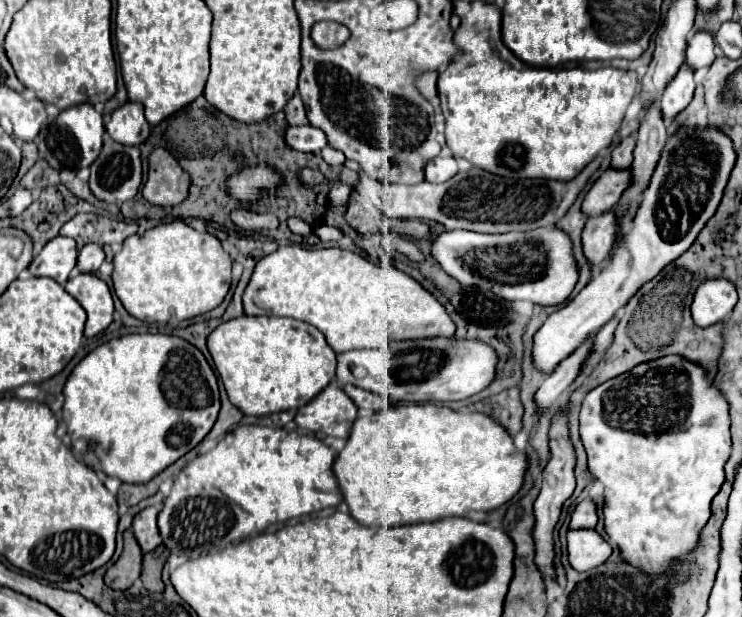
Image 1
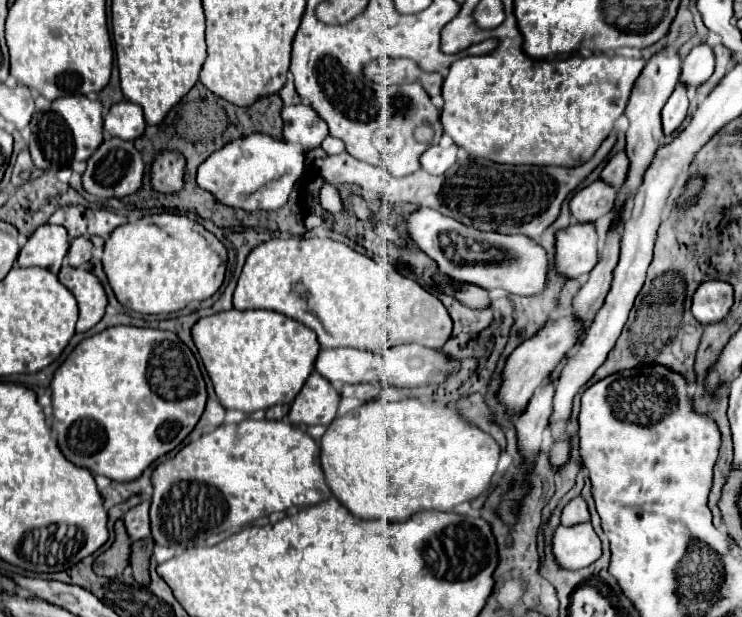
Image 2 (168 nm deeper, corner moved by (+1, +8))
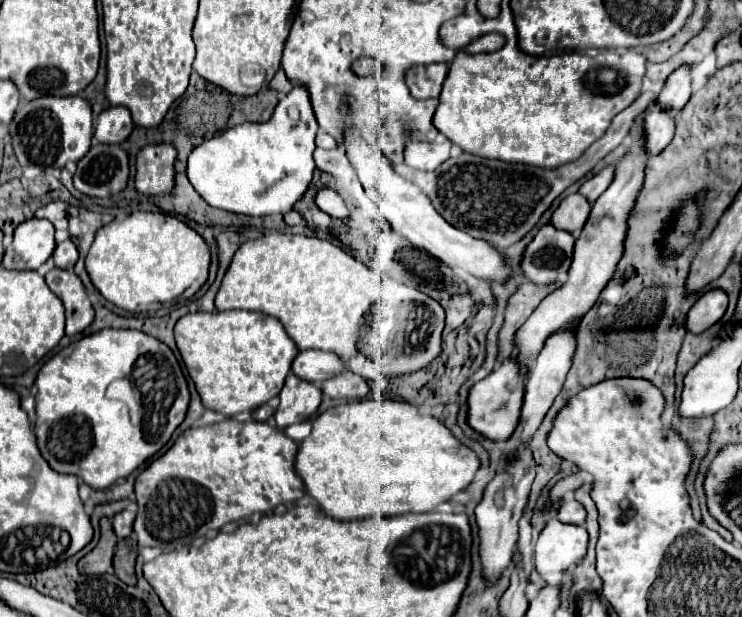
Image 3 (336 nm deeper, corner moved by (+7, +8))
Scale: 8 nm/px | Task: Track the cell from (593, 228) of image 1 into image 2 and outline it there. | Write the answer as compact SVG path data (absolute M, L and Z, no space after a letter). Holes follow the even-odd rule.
M572 222L568 228L562 228L556 232L556 272L564 278L578 278L582 274L588 274L596 260L598 260L598 236L596 236L596 226L594 224L580 224Z

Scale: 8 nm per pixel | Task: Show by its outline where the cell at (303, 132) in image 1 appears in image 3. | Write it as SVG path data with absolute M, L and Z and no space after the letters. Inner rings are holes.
M294 86L292 92L278 102L268 122L244 122L194 148L188 156L188 180L214 208L246 216L286 214L312 180L316 132L318 122L308 92L304 86Z

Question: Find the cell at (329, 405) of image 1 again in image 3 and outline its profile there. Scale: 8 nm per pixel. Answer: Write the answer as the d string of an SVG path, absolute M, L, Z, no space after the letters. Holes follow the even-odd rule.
M290 374L280 392L280 406L274 412L276 426L286 428L290 424L310 420L320 404L322 404L322 390L310 384L308 380Z

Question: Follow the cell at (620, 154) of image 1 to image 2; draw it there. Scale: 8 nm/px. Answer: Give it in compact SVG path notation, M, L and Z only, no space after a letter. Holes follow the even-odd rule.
M618 152L616 156L612 156L608 160L608 164L604 166L600 178L610 186L620 188L626 180L626 172L628 172L628 158L624 156L624 152Z

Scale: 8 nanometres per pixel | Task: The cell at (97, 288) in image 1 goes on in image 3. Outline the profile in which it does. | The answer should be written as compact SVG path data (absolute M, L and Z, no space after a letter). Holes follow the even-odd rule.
M50 268L46 272L48 288L64 302L66 306L66 334L74 336L88 328L94 320L94 308L88 300L82 280L72 270Z

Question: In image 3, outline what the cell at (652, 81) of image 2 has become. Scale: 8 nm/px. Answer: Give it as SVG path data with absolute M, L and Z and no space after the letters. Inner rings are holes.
M652 102L646 112L642 112L634 126L630 128L630 148L624 154L624 158L616 164L616 176L614 182L608 186L608 190L596 200L592 206L590 218L582 228L582 234L576 240L574 248L574 260L572 268L568 272L566 284L562 284L558 290L548 294L540 306L532 312L532 316L526 320L526 324L516 332L516 344L520 346L520 362L528 368L532 366L532 360L536 352L544 346L546 336L552 332L558 332L560 328L566 328L574 318L584 316L596 302L600 290L608 284L608 280L614 276L616 266L620 258L624 256L624 242L628 236L628 220L636 206L636 200L640 196L640 190L644 186L644 168L648 162L648 150L646 150L646 130L644 130L644 118L650 112L650 108L656 102Z

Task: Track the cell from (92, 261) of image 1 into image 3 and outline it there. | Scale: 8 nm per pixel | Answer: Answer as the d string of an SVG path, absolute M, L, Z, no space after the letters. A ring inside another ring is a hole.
M66 240L62 244L56 246L54 250L54 264L58 268L64 268L64 270L72 270L76 260L78 260L78 250L76 250L76 244L72 240Z

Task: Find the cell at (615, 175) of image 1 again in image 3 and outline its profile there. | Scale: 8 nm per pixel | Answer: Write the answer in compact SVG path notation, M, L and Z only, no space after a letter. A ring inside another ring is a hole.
M580 192L570 194L554 210L552 224L560 230L566 230L566 232L572 232L574 236L578 236L580 228L586 224L588 216L590 216L590 208L592 208L592 204L588 200L584 200L584 196Z

